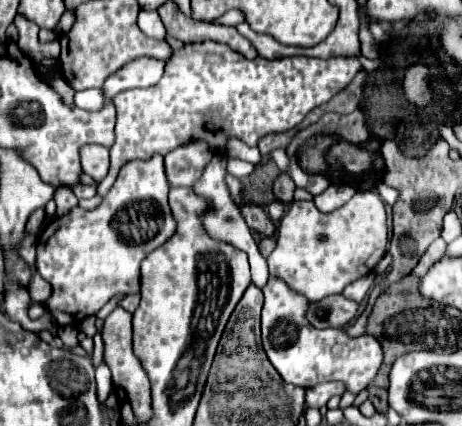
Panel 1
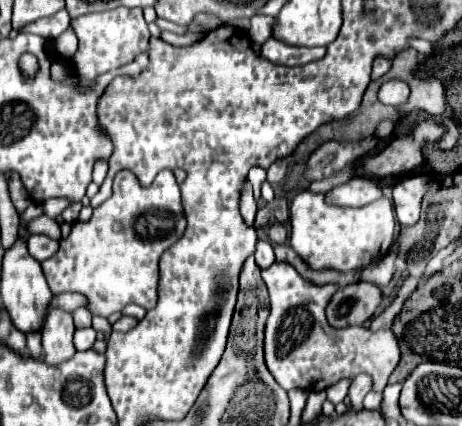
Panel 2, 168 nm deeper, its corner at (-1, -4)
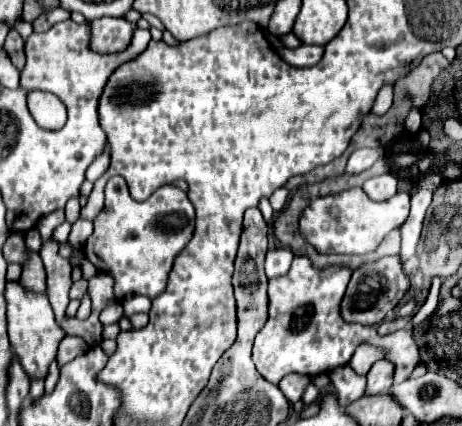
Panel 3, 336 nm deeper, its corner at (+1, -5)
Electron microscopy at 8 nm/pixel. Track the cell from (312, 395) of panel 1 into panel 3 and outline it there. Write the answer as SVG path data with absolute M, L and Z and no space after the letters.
M379 360L371 366L371 370L367 372L367 388L365 394L367 396L377 396L389 390L393 382L393 364L387 360Z

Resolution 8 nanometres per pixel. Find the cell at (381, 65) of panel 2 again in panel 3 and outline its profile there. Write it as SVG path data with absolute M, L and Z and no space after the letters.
M385 84L377 98L375 98L375 104L373 104L373 112L375 114L385 114L389 108L391 108L391 102L393 102L393 88L389 84Z

